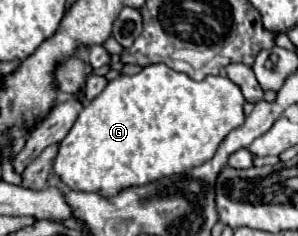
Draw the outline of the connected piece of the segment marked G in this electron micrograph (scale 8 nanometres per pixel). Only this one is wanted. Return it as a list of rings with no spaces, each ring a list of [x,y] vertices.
[[[164,63],[148,65],[138,75],[120,75],[94,101],[84,103],[72,129],[60,141],[54,171],[70,189],[98,191],[104,197],[130,185],[144,185],[160,177],[184,173],[210,161],[224,137],[244,123],[244,103],[240,87],[224,75],[208,75],[202,81],[194,81]]]

